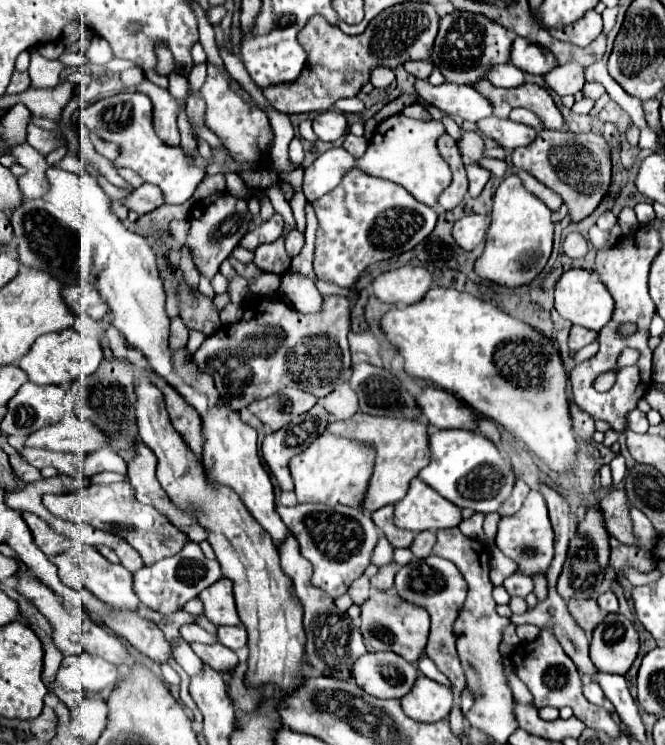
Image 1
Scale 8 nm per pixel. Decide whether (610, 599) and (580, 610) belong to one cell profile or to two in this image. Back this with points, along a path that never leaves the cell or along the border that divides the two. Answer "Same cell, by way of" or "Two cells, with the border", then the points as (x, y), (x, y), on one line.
Two cells, with the border (596, 599), (598, 605), (600, 606), (600, 609), (603, 612), (605, 612), (605, 614)

